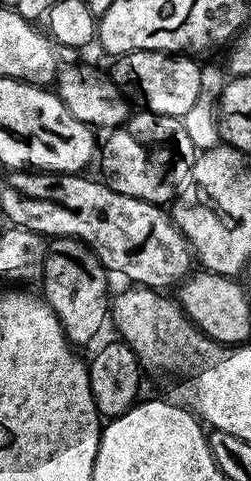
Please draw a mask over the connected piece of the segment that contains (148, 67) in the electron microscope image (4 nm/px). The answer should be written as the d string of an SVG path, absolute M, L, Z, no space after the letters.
M134 51L130 55L117 56L113 63L114 68L109 68L108 74L115 85L127 99L139 108L149 109L154 115L183 117L199 96L201 66L189 55L172 55L165 51Z

